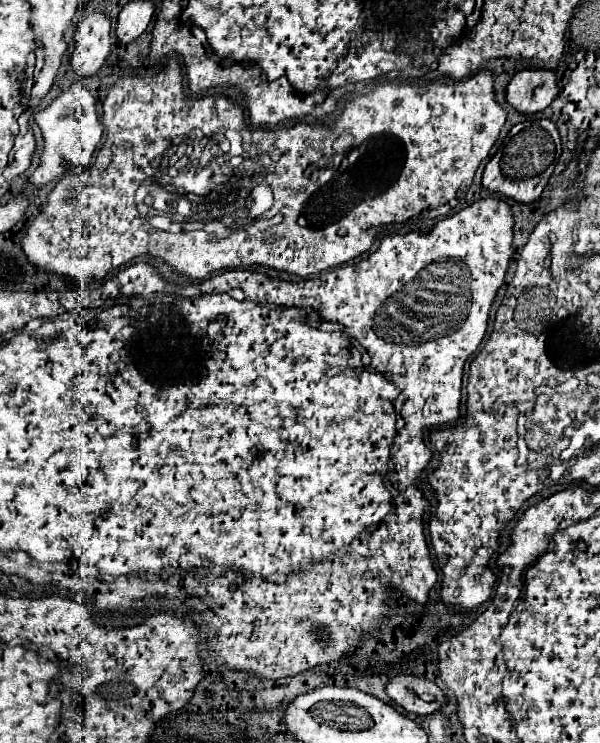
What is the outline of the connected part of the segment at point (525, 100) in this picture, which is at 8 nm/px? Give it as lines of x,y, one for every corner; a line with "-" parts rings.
523,69
507,85
505,99
521,115
539,113
557,97
557,79
547,69

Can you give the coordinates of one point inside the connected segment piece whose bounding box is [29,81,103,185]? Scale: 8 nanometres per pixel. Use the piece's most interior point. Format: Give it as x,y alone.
70,127

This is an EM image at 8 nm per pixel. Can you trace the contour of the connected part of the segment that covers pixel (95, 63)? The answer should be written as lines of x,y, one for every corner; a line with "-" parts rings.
103,13
83,17
75,29
75,49
71,53
71,69
81,77
89,79
99,75
111,47
111,21

